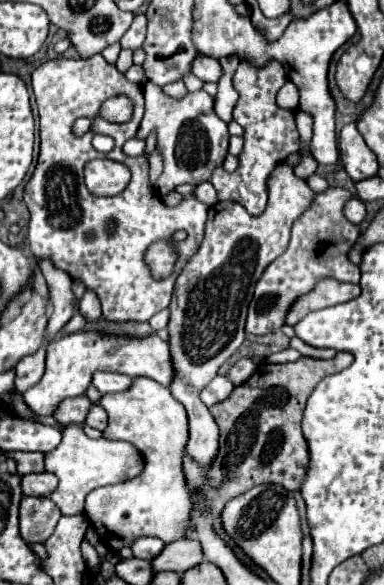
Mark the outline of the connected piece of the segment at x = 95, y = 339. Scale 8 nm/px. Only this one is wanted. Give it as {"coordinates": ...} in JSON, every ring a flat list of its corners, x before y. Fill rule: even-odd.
{"coordinates":[[76,332,60,340,54,340,48,346,46,372,42,380,30,390,26,390,22,398,36,416,52,416,62,400,84,394,92,382,92,374,98,370,120,372,130,378,140,378,140,376,152,378,166,388,172,384,174,378,174,366,168,342,160,340,158,336,126,338,126,336,104,336,98,332]]}

